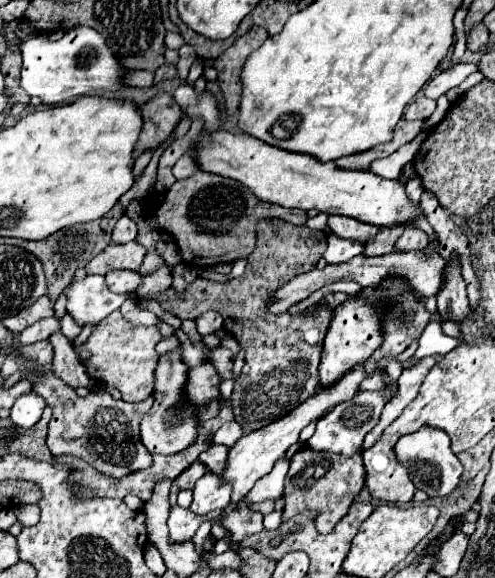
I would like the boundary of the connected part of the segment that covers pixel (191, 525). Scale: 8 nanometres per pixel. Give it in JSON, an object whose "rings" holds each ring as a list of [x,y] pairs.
{"rings":[[[174,506],[170,512],[170,538],[174,542],[186,542],[192,540],[198,526],[206,520],[212,520],[214,516],[194,516],[194,512]]]}

